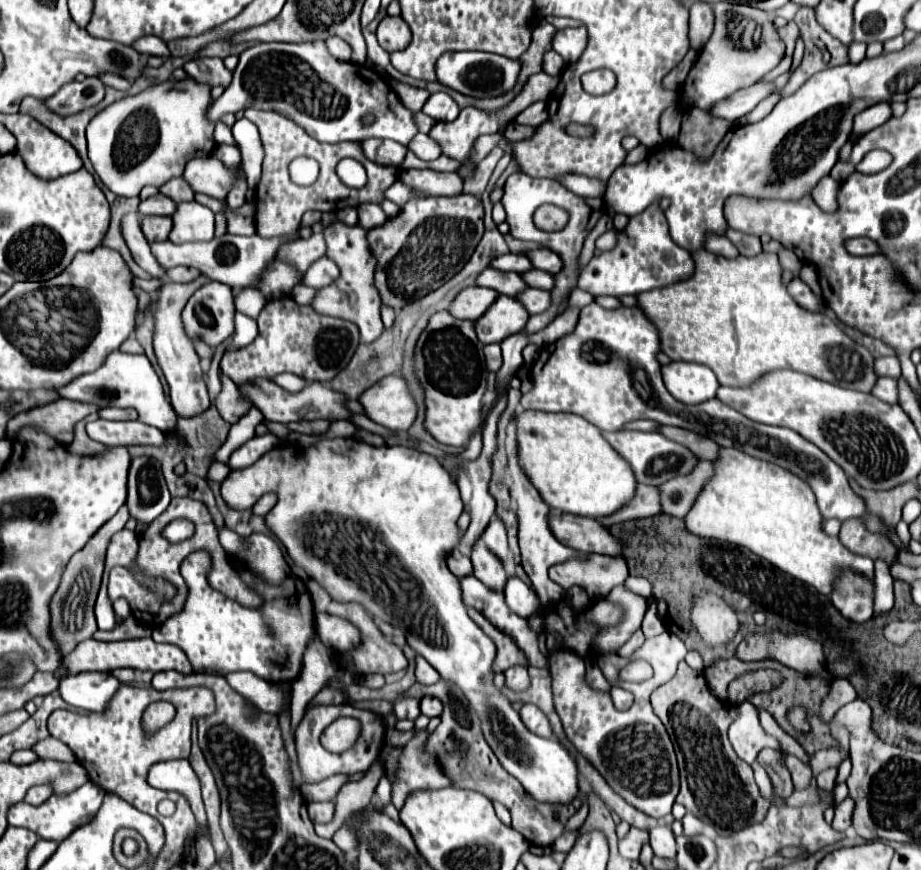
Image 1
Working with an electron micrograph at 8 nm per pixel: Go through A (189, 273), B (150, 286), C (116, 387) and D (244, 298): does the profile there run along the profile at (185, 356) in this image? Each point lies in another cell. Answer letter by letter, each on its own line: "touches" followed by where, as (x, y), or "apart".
A: touches (182, 282)
B: touches (159, 288)
C: touches (173, 408)
D: apart

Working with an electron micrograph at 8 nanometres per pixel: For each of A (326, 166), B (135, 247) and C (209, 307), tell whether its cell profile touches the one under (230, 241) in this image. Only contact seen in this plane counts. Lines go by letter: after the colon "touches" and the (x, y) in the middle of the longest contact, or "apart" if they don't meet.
A: touches (274, 237)
B: touches (155, 258)
C: touches (222, 282)

